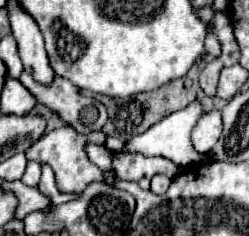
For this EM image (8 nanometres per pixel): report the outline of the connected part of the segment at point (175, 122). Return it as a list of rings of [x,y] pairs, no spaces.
[[[191,103],[189,107],[167,115],[145,133],[127,141],[123,151],[159,155],[171,159],[181,167],[193,167],[197,165],[197,151],[193,149],[191,143],[191,131],[201,115],[203,115],[201,105]]]

